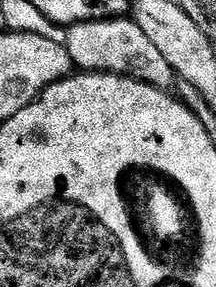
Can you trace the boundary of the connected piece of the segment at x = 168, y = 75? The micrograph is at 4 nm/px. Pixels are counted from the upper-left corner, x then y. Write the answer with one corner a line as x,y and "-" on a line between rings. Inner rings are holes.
89,17
77,21
67,28
64,46
68,48
73,68
81,72
109,71
111,75
132,75
143,83
165,89
175,88
178,76
170,69
170,61
162,57
162,52
138,29
130,17

